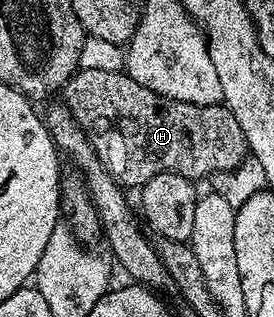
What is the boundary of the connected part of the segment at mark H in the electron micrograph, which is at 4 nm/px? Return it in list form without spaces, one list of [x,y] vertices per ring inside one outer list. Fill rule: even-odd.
[[[77,70],[62,88],[62,101],[94,145],[102,165],[125,189],[139,189],[158,173],[171,171],[200,181],[203,175],[235,171],[249,154],[242,125],[234,121],[229,107],[167,99],[138,85],[124,71]]]

